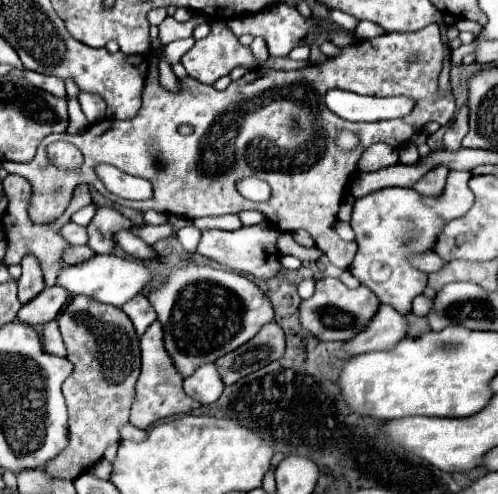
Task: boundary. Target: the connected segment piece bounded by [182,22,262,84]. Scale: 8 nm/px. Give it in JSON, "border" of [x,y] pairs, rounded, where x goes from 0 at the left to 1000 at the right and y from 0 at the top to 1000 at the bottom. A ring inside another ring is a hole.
{"border":[[[422,45],[422,69],[406,81],[394,81],[394,89],[365,113],[365,130],[369,130],[373,146],[386,158],[402,162],[406,170],[430,170],[438,158],[462,150],[474,134],[494,134],[494,138],[526,134],[506,113],[506,101],[478,85],[478,77],[466,69],[466,61],[454,53],[454,45]]]}

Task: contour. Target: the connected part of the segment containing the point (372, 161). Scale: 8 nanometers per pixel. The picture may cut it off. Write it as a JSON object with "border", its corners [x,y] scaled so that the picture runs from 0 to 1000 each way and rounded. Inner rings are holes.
{"border":[[[747,291],[743,300],[731,304],[723,328],[719,328],[719,348],[751,348],[775,336],[799,332],[799,304],[779,296],[779,291]]]}

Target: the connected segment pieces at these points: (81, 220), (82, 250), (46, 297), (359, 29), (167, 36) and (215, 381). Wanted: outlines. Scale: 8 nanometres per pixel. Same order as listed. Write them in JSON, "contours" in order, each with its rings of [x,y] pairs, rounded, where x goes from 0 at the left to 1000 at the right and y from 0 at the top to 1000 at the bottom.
{"contours":[[[[181,413],[181,417],[165,421],[165,425],[157,425],[157,429],[145,437],[145,445],[157,455],[175,457],[181,445],[185,445],[185,433],[189,433],[189,417]]],[[[145,498],[145,502],[133,506],[129,526],[133,526],[133,534],[165,534],[165,530],[181,526],[185,518],[193,518],[193,510],[185,502],[177,502],[177,498]]],[[[124,579],[88,583],[64,611],[56,611],[52,619],[40,623],[36,648],[64,656],[64,660],[92,656],[116,640],[116,632],[137,611],[137,603],[141,603],[141,591]]],[[[727,40],[713,57],[711,67],[719,81],[735,81],[765,73],[773,67],[773,63],[751,45]]],[[[333,32],[333,40],[321,49],[321,81],[325,89],[333,89],[337,81],[361,81],[361,77],[378,77],[386,73],[386,61],[394,49],[414,45],[402,32],[386,32],[386,40],[378,45],[353,45],[345,32]]],[[[410,737],[382,765],[369,769],[369,789],[394,814],[426,818],[442,806],[446,789],[450,789],[450,777],[442,773],[434,741],[430,737]]]]}

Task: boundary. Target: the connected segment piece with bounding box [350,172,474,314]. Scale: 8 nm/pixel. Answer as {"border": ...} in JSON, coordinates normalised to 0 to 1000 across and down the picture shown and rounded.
{"border":[[[904,348],[896,385],[880,401],[847,397],[831,381],[767,381],[715,405],[703,453],[715,470],[719,510],[703,534],[703,551],[723,575],[739,579],[767,615],[783,615],[807,636],[823,632],[827,607],[855,583],[859,555],[823,538],[819,522],[871,506],[892,453],[932,437],[948,421],[952,393],[940,381],[944,356],[944,348]]]}

